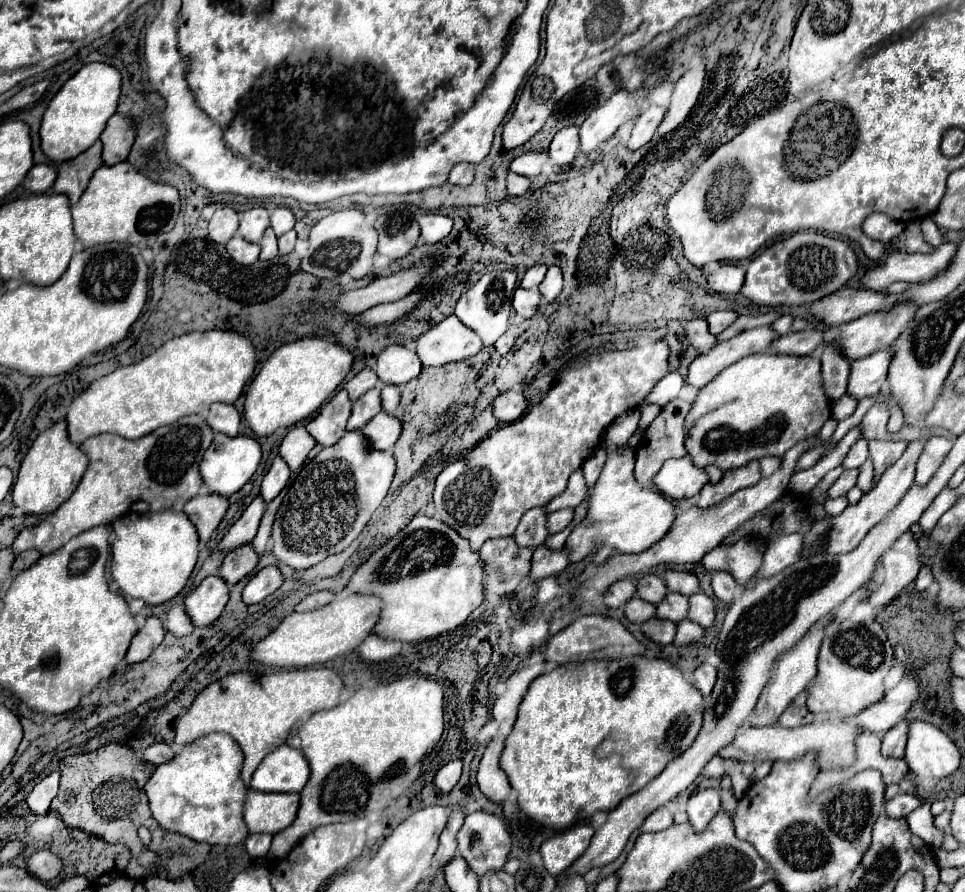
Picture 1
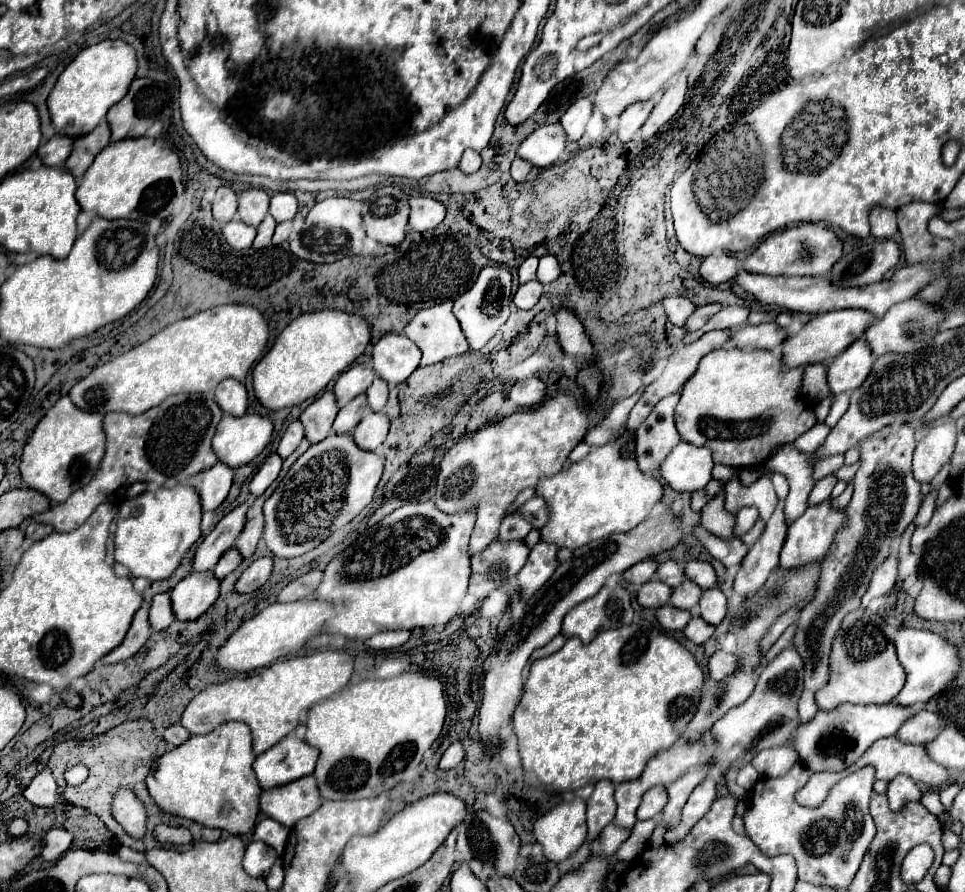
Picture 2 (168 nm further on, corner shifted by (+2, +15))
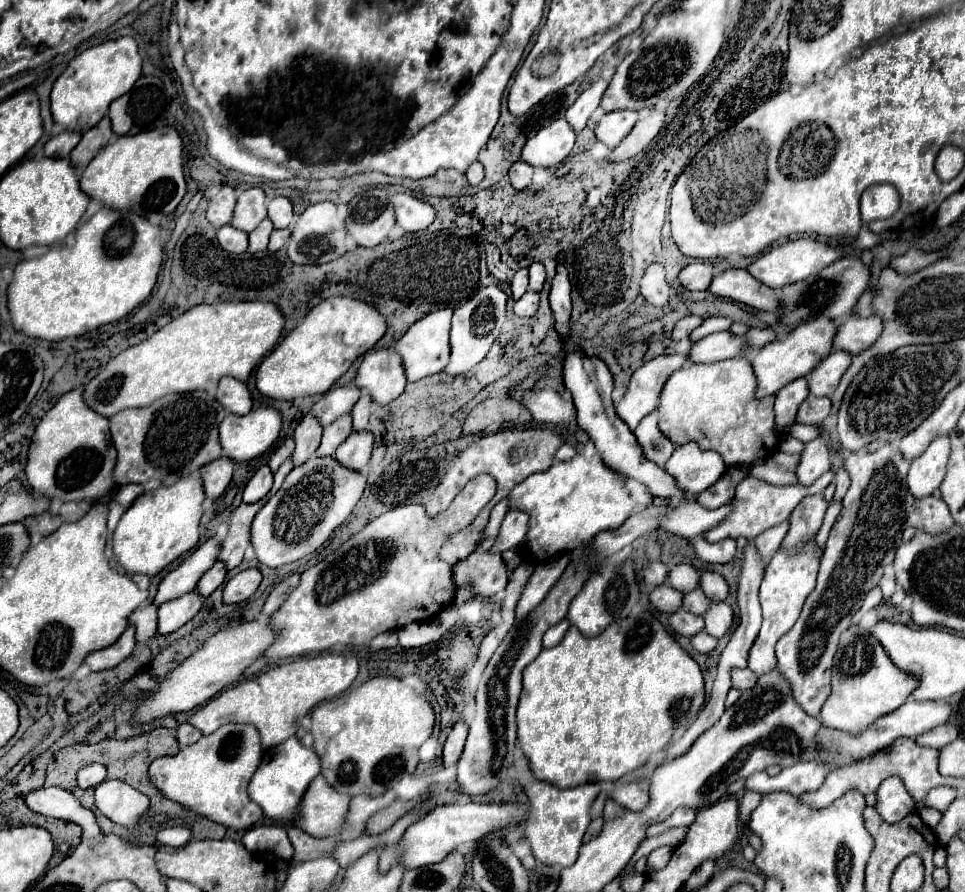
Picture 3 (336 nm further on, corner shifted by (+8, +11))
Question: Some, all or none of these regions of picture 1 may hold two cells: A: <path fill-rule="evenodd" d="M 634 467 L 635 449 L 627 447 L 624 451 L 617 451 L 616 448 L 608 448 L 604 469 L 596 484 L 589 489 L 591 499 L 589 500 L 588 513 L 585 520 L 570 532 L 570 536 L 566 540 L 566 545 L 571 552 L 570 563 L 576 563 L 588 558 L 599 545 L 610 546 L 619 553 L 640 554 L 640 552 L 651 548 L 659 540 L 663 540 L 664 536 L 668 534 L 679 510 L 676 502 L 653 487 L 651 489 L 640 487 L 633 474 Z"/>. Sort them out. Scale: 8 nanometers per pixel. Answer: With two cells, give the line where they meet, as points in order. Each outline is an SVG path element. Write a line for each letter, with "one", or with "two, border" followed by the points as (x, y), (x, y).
A: one

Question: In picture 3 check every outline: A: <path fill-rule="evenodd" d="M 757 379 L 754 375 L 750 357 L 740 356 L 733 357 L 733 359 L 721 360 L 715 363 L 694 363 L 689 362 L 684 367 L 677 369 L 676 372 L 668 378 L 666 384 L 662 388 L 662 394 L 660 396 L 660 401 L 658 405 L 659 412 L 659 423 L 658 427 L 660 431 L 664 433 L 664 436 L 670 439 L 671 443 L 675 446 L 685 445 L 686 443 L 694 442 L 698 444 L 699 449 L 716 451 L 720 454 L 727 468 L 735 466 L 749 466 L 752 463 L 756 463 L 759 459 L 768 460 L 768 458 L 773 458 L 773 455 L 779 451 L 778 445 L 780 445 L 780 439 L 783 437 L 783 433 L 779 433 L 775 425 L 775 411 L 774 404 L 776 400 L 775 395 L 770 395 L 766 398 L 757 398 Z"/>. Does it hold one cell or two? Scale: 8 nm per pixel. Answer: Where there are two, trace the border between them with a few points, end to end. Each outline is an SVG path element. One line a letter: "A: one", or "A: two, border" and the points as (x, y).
A: one

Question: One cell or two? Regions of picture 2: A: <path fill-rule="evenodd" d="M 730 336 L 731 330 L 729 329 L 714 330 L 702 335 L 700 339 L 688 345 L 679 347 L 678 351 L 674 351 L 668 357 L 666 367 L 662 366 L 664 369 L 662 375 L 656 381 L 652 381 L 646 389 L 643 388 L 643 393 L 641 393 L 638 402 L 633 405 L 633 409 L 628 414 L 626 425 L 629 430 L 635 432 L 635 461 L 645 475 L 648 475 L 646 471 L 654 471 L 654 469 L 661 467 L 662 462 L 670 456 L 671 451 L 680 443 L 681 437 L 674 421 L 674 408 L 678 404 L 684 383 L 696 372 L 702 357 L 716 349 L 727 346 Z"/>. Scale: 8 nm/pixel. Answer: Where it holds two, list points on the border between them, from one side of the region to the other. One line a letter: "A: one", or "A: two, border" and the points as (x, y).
A: two, border (679, 392), (664, 396), (651, 409), (646, 418), (635, 429), (635, 432)

